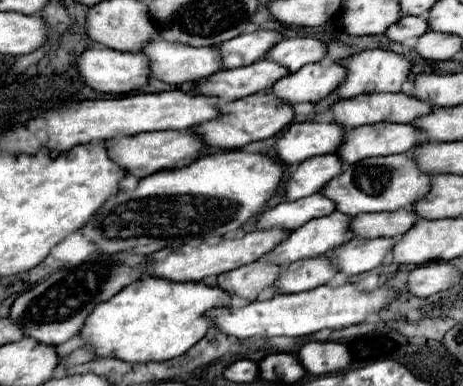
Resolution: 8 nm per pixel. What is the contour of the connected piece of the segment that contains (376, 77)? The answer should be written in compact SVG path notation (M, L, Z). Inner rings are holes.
M383 49L361 51L357 55L337 61L337 63L343 63L343 67L347 67L347 79L343 81L343 87L335 89L335 93L343 99L357 97L361 93L399 93L403 81L409 75L409 69L411 69L411 63L405 57L401 57L393 51L383 51Z

